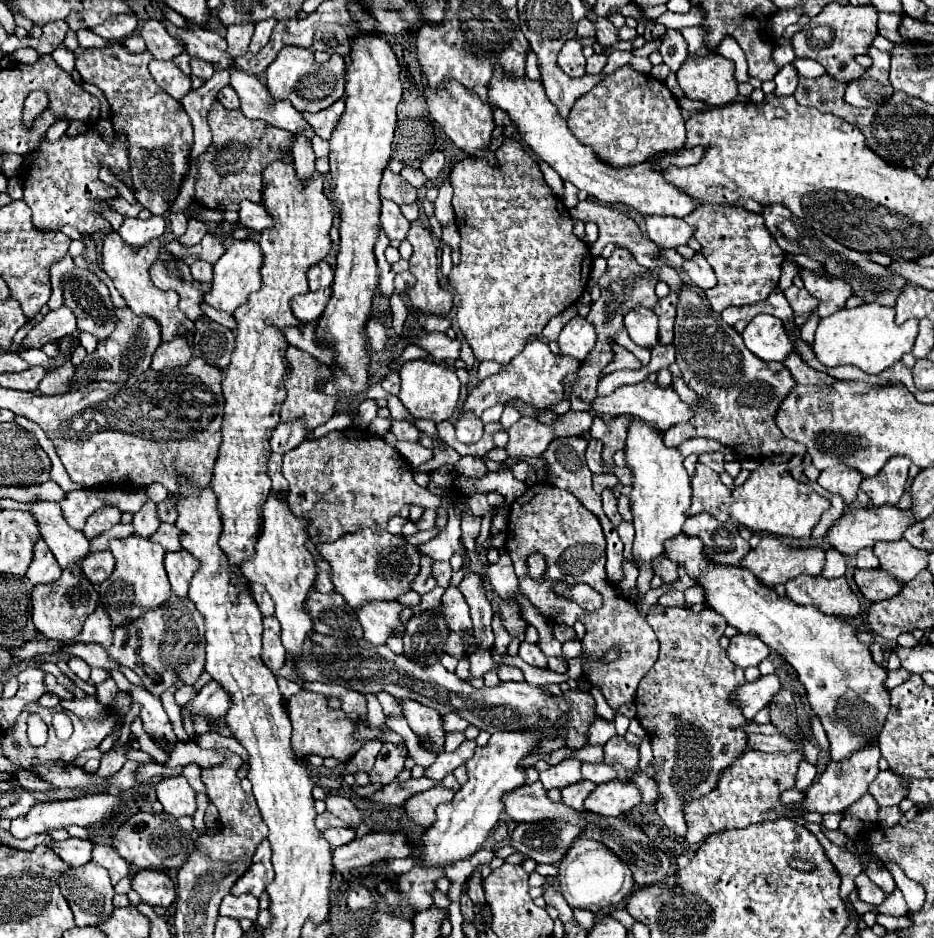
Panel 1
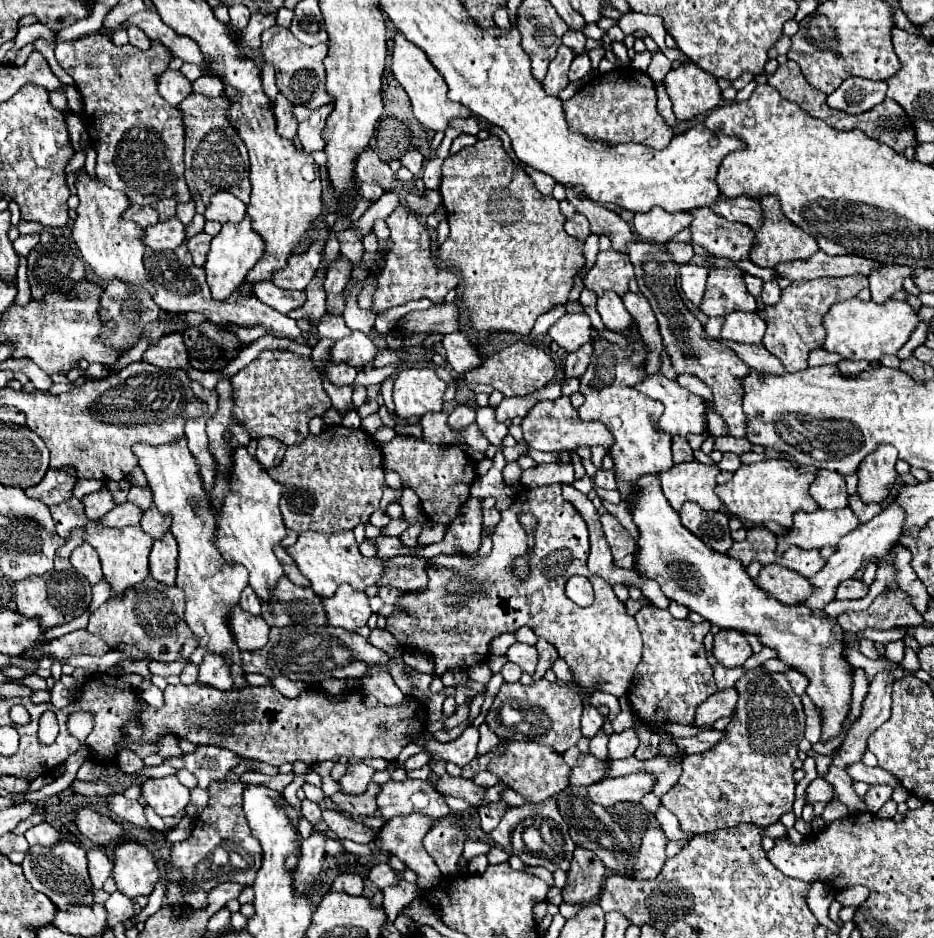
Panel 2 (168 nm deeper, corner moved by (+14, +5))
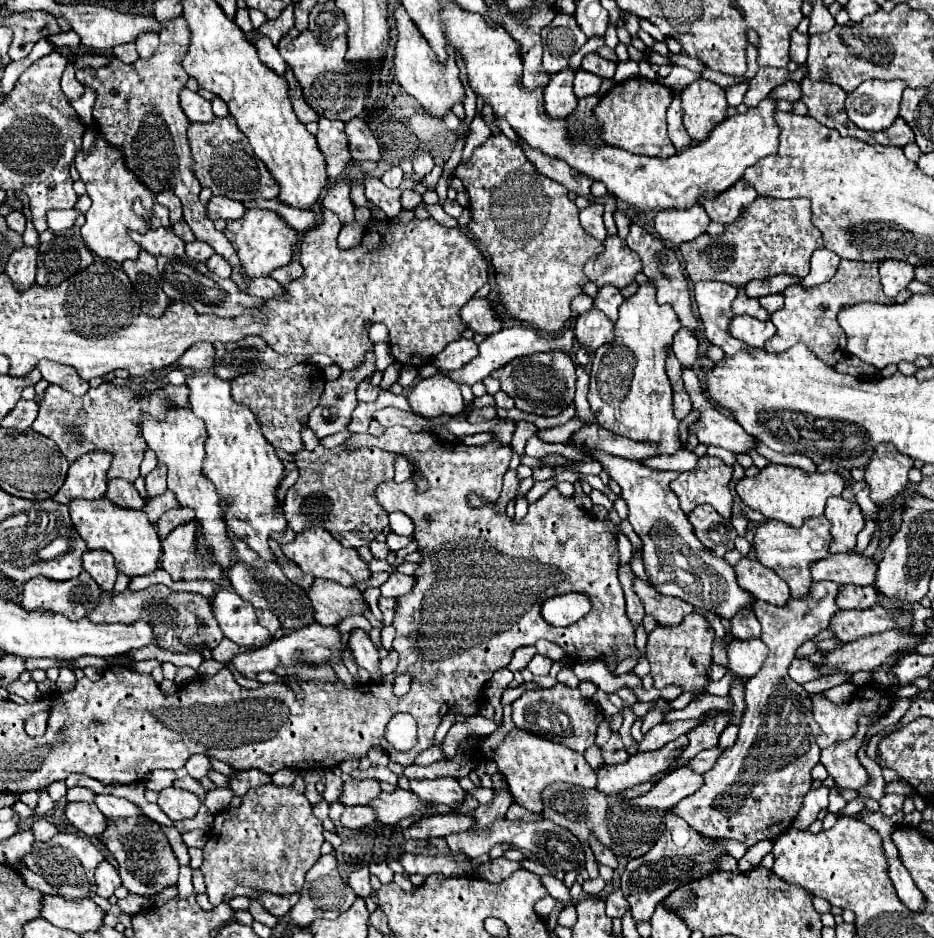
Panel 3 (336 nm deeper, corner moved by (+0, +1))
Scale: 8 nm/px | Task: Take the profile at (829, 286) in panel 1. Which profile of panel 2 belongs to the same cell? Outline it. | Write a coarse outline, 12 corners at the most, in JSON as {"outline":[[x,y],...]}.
{"outline":[[864,274],[792,282],[758,312],[762,346],[786,372],[822,348],[834,302],[868,288]]}

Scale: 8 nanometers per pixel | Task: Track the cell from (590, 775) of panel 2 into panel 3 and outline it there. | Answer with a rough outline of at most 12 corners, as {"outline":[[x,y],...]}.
{"outline":[[680,736],[624,764],[602,764],[596,790],[620,794],[670,770],[686,748]]}

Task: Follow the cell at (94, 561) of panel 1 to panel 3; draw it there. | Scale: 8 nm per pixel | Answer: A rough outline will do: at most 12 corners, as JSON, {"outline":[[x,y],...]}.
{"outline":[[88,550],[84,570],[112,590],[116,582],[114,558],[106,550]]}

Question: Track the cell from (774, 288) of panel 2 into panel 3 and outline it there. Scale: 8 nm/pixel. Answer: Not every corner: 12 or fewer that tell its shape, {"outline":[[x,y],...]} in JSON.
{"outline":[[768,294],[760,304],[772,314],[784,306],[782,294]]}

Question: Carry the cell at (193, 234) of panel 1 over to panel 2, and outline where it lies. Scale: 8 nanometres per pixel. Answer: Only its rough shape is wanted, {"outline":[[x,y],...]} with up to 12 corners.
{"outline":[[178,218],[156,222],[144,230],[152,250],[176,250],[184,238]]}

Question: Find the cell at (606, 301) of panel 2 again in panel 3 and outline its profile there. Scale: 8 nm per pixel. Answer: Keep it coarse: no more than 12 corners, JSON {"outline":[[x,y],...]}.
{"outline":[[602,286],[594,306],[612,322],[626,298],[616,286]]}

